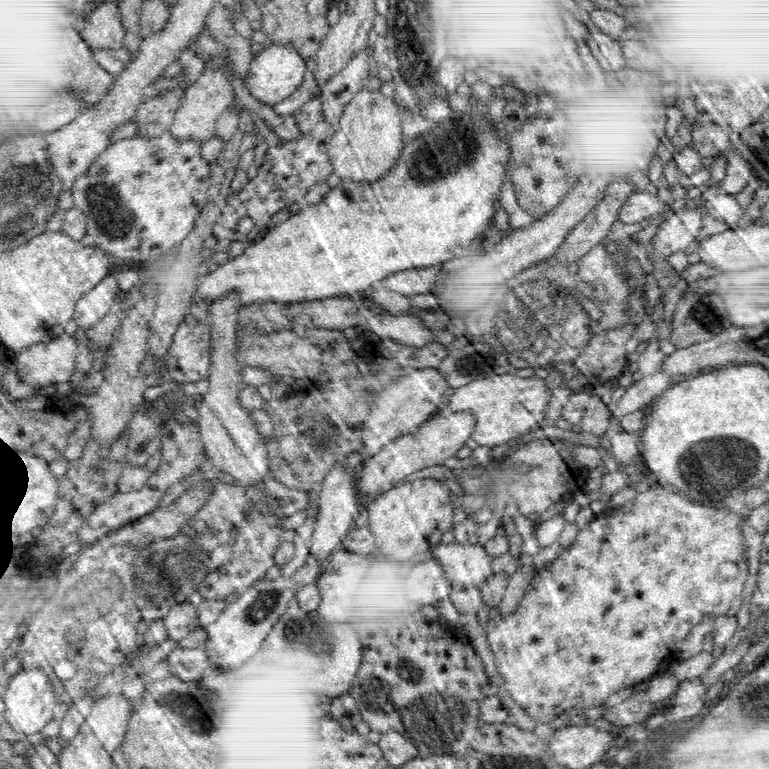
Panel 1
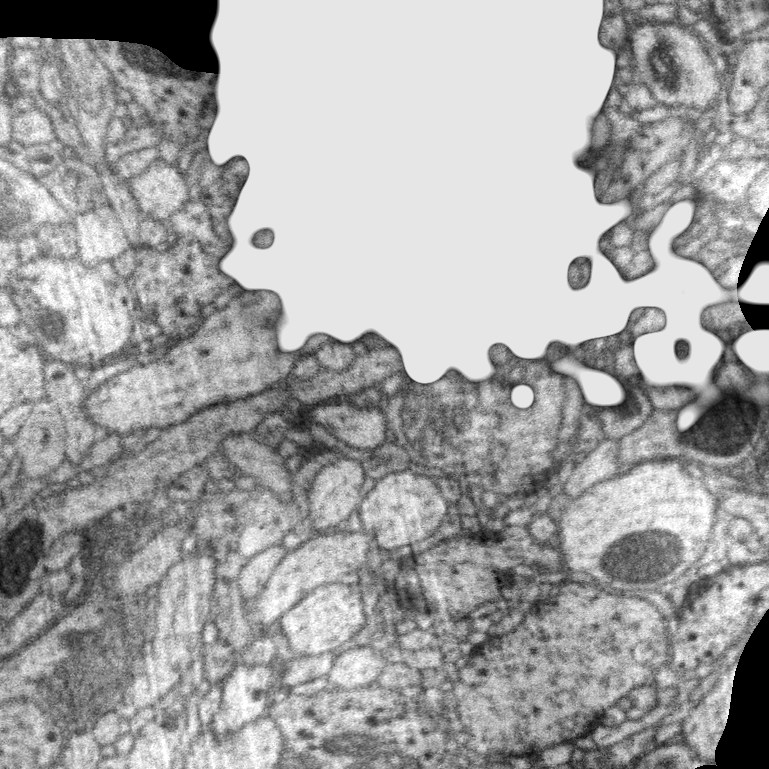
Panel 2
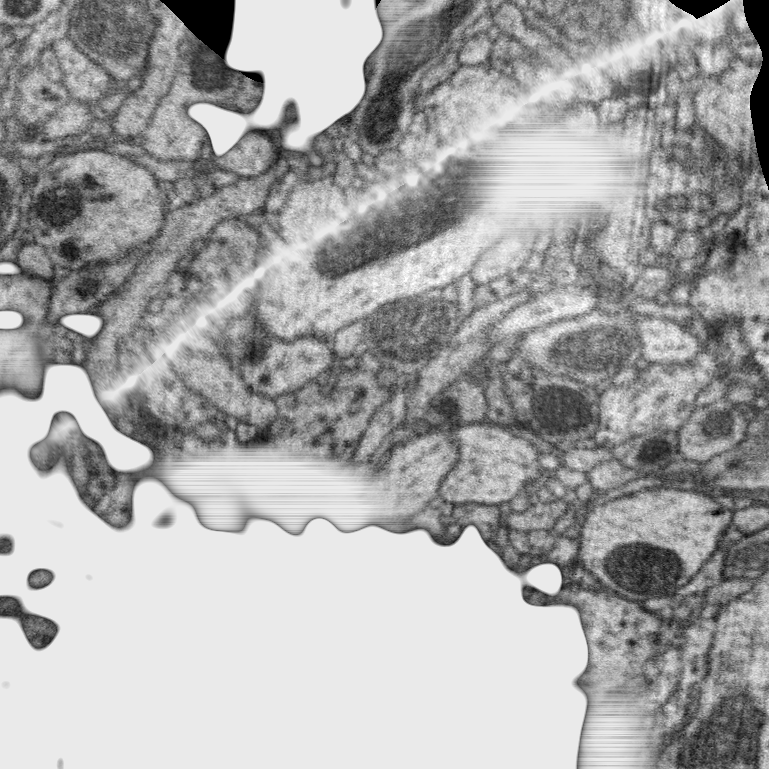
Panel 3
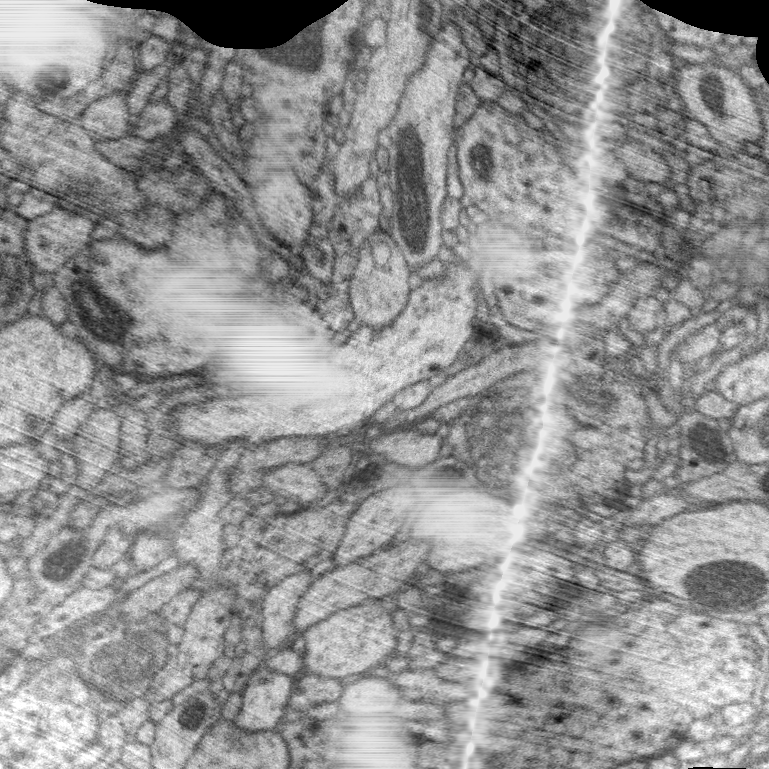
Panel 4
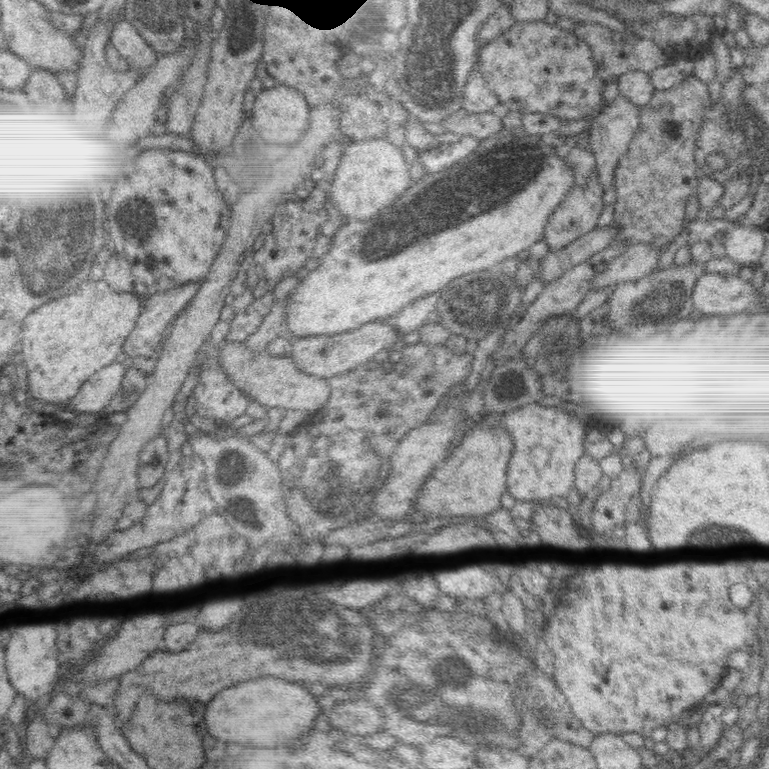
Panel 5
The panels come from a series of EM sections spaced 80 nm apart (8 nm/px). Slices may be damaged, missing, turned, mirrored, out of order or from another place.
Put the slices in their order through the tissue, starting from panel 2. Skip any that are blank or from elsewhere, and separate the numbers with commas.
2, 4, 1, 5, 3

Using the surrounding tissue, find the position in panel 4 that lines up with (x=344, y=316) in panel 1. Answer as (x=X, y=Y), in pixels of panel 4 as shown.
(x=352, y=441)

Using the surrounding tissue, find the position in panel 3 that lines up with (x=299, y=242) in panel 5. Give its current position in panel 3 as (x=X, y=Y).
(x=243, y=259)

